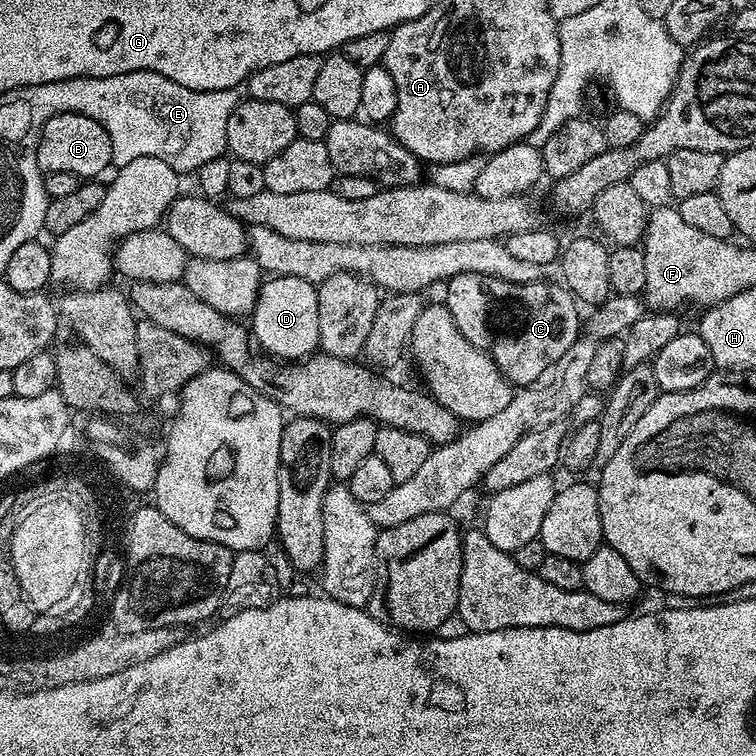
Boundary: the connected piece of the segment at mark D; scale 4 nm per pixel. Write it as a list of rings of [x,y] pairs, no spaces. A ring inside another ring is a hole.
[[[273,275],[268,279],[260,285],[260,297],[250,317],[253,341],[261,353],[281,362],[295,362],[313,355],[320,346],[317,285],[294,276]]]

